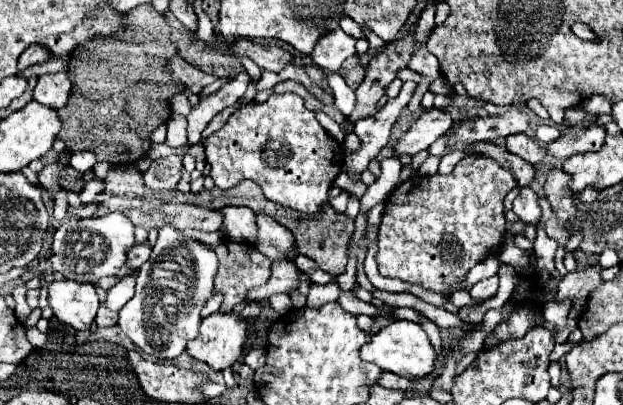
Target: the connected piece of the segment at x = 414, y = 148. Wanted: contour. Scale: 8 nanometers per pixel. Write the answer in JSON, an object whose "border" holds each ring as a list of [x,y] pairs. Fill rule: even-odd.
{"border":[[[426,110],[418,118],[414,118],[408,132],[404,132],[394,142],[394,158],[400,158],[404,154],[416,156],[422,150],[428,150],[430,144],[442,136],[452,126],[452,118],[448,112],[442,110]]]}

